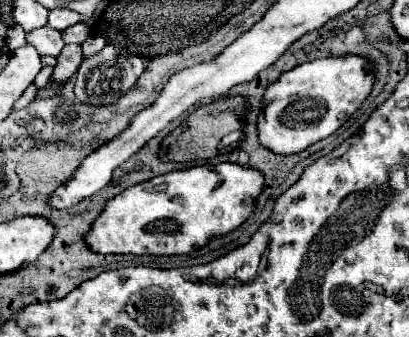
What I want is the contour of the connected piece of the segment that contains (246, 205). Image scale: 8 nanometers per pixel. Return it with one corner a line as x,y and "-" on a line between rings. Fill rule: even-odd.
223,162
211,166
193,166
187,170
175,170
147,182
135,184
125,192
117,194
107,202
99,218
93,220
89,232
85,234
87,248
97,254
153,254
153,256
171,256
171,254
187,254
193,248
205,246
209,238
223,236
239,228
247,216
251,214
257,196
263,190
263,178
259,172
251,168
243,168
239,164
-
173,196
179,196
181,202
173,202

